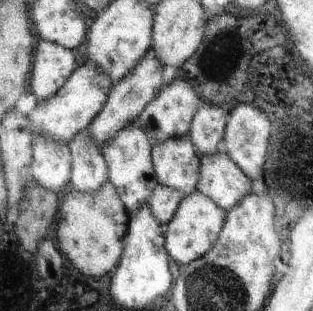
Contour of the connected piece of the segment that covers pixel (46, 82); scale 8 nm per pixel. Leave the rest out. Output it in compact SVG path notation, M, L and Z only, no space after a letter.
M39 41L31 71L31 92L37 103L45 104L66 85L74 71L76 52L57 43Z

